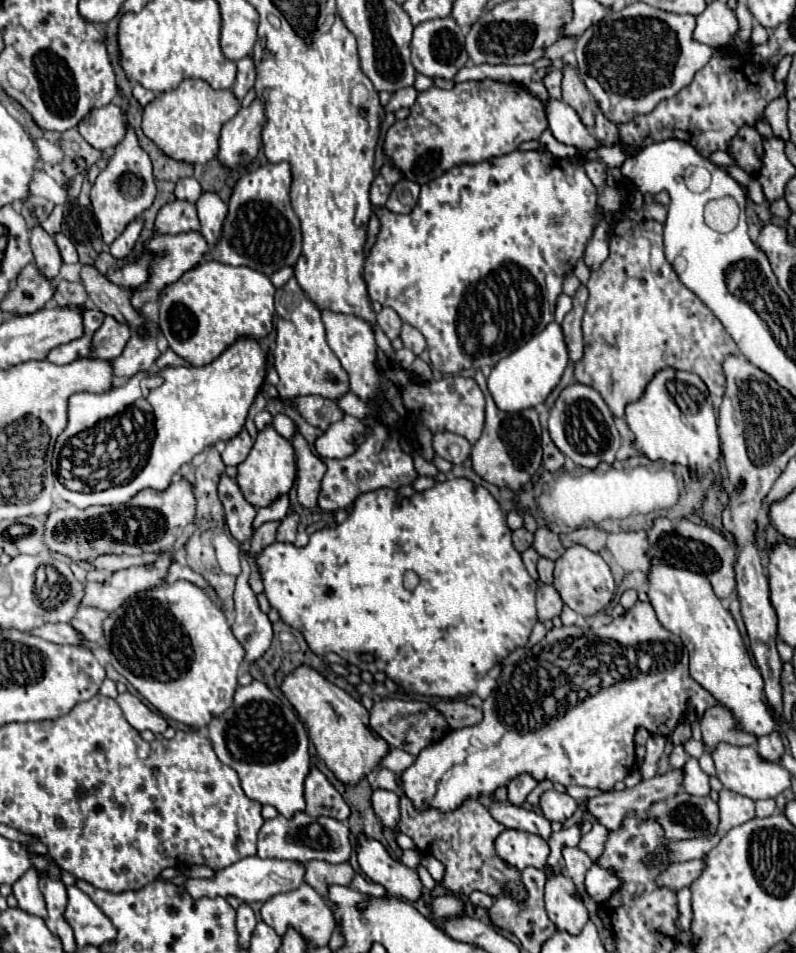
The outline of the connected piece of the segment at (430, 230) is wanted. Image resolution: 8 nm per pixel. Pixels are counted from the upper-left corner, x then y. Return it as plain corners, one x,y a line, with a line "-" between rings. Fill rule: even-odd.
531,150
531,152
511,152
505,156
489,158
479,164
461,164
449,168
443,176
427,182
421,186
421,196
417,206
411,214
399,216
389,212
387,208
375,208
375,214
381,220
381,232
377,236
375,246
371,248
371,254
365,262
365,282
367,292
371,300
379,302
381,306
393,308
403,322
409,322
415,326
427,340
427,350
431,354
431,366
443,374
459,374
463,368
481,368
481,366
495,366
501,358
515,352
519,346
523,346
527,340
537,336
549,322
555,320
553,308
547,300
545,290
545,272
547,262
543,258
543,248
551,248
553,244
561,248
567,248
567,252
575,252
575,264
583,258
585,242
591,238
595,218
597,218
597,188
591,184
583,170
581,158
555,158
553,154
545,154
547,150

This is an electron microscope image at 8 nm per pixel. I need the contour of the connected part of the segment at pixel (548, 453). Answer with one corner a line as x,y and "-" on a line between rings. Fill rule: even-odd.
543,432
541,446
543,446
543,466
545,466
549,472
561,470
561,468
563,468
563,462
565,462
565,456
563,456
563,454
557,450
557,446
551,442
549,432

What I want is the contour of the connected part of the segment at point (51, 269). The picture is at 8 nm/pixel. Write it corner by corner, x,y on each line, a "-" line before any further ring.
41,226
31,230
31,250
35,254
35,264
39,268
39,272
49,278
55,280
59,270
61,270
61,256
59,256
59,248
53,240
53,236
49,236

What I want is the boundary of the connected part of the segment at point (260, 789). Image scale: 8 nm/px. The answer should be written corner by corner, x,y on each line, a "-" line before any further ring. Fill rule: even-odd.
253,680
249,686
239,686
233,704
215,720
209,724
209,740
213,742
217,758
231,766
241,780
243,792
261,804
271,804
283,814
285,818
295,816
297,812
305,810
305,798
303,798
303,784
311,770
311,756
309,756
309,738
303,728
303,722
293,712
291,706
285,706
263,682

